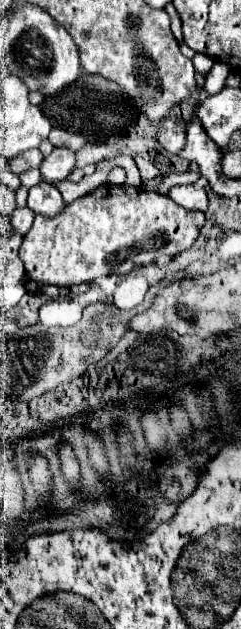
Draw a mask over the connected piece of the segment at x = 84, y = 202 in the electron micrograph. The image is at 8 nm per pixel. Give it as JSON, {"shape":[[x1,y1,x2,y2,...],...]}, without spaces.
{"shape":[[103,185,97,191,73,201,71,205,65,205,63,213,57,217,37,215,31,231,21,245,19,257,25,263,27,275,37,283,59,287,93,283,99,277,107,277,111,273,127,275,131,269,151,265,159,257,175,257,183,253,195,243,203,223,205,215,201,211,183,209,167,195,147,193,131,185]]}

